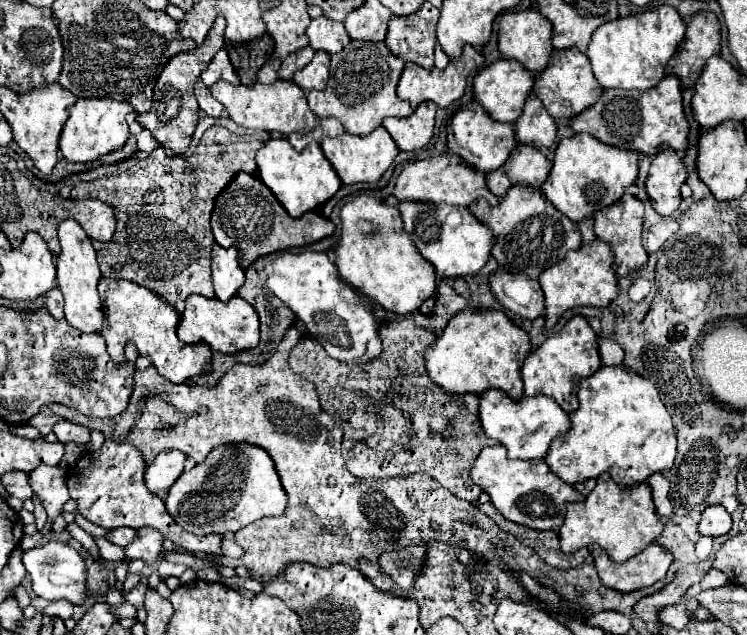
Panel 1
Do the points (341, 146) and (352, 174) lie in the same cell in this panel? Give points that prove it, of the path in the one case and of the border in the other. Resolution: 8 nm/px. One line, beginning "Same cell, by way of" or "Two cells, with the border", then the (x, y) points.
Same cell, by way of (339, 156)

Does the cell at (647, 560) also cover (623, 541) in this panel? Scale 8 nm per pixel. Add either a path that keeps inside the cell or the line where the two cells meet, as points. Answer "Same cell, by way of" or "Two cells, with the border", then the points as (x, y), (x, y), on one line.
Two cells, with the border (590, 548), (593, 544), (599, 545), (612, 561), (625, 563), (628, 559), (642, 553), (649, 544), (656, 542)

